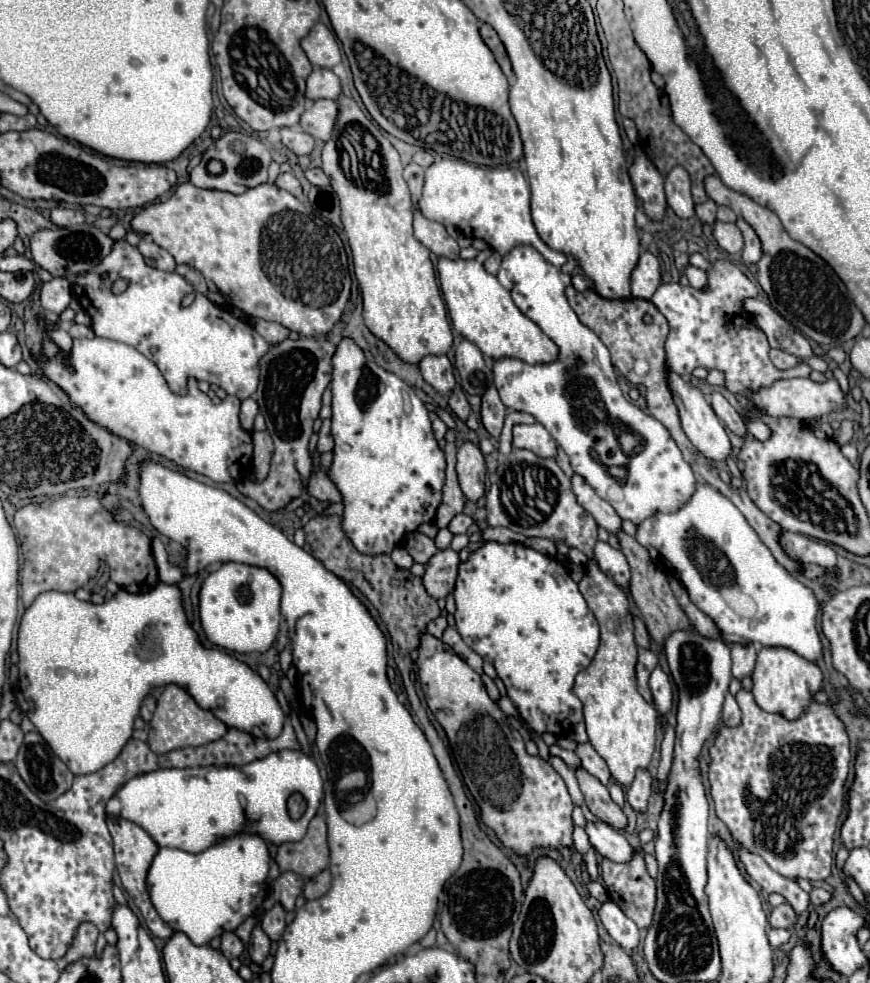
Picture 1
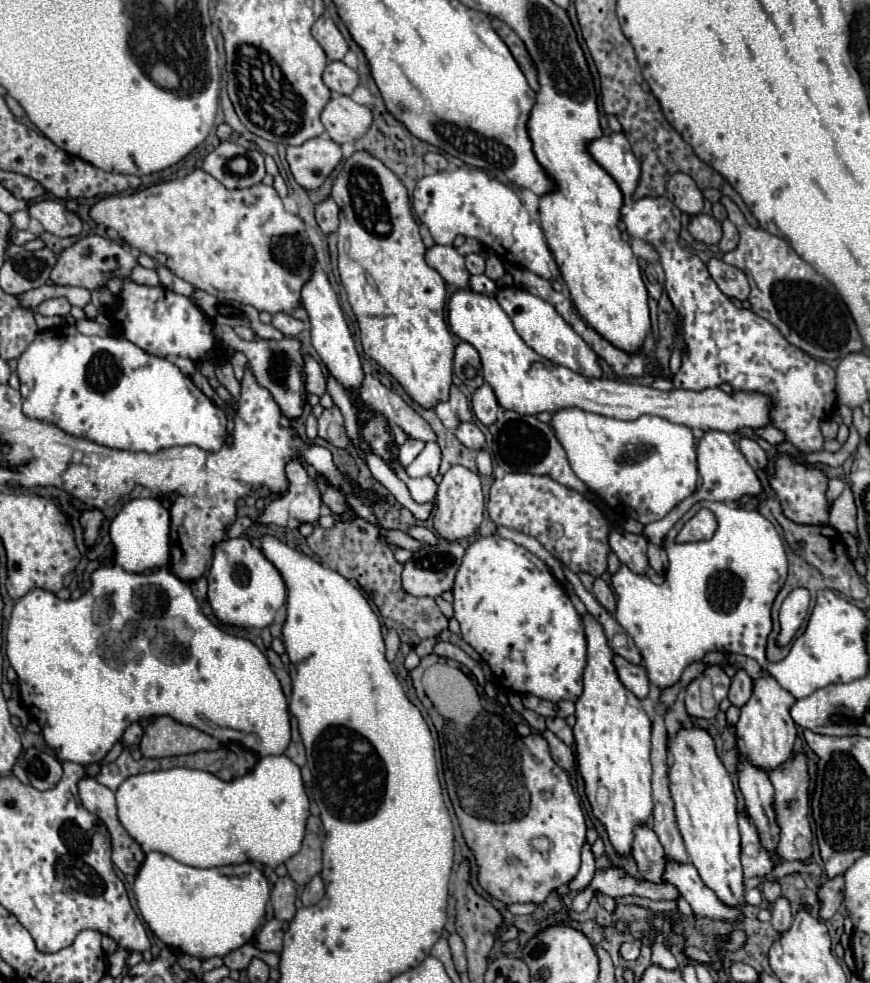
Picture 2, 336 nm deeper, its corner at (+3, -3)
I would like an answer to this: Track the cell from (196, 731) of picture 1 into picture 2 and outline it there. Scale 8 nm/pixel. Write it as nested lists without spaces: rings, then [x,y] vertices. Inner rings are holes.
[[[168,716],[156,718],[142,736],[140,752],[144,758],[164,758],[180,756],[202,750],[218,750],[220,740],[192,728],[174,722]]]

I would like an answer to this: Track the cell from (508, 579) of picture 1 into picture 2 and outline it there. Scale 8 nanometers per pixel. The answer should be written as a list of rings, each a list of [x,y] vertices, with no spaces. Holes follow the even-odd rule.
[[[488,536],[488,538],[476,538],[468,550],[466,550],[466,556],[462,560],[462,566],[456,574],[456,582],[454,582],[454,618],[460,622],[460,632],[462,632],[462,638],[488,662],[488,666],[492,668],[492,672],[496,674],[498,682],[504,686],[504,688],[512,688],[514,692],[520,692],[520,694],[534,694],[538,698],[544,698],[544,700],[552,700],[552,702],[558,702],[558,700],[576,700],[580,694],[582,694],[582,672],[584,672],[584,666],[586,666],[586,636],[584,636],[584,626],[582,626],[582,618],[578,616],[576,608],[572,606],[570,598],[566,596],[562,584],[550,574],[550,570],[546,568],[546,564],[536,558],[532,552],[528,552],[524,546],[518,546],[514,544],[512,540],[504,540],[500,536]]]

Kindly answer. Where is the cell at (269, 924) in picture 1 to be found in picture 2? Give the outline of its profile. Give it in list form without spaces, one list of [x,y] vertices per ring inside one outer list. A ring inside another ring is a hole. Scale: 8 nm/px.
[[[268,920],[256,934],[254,938],[254,946],[258,946],[258,950],[264,952],[276,952],[280,954],[282,950],[282,938],[284,938],[284,930],[282,930],[282,922],[280,920]]]

